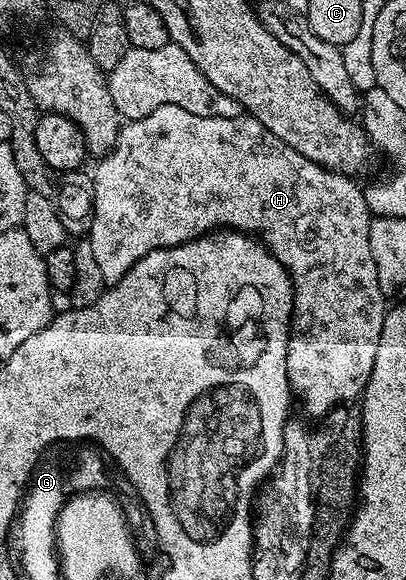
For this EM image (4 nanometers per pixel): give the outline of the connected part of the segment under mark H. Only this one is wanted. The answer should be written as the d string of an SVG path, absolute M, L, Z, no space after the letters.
M160 106L160 110L152 110L139 120L123 123L122 133L118 136L116 146L106 156L97 161L92 171L94 182L94 217L88 233L88 243L92 246L92 254L100 266L100 274L104 274L104 282L113 286L144 254L161 248L171 248L204 236L208 232L233 230L247 234L256 234L257 239L275 258L286 267L290 281L294 287L294 313L290 319L290 341L288 342L288 382L295 401L302 403L302 408L310 416L329 417L329 412L337 404L345 400L357 401L368 386L372 365L376 363L376 346L380 346L380 330L384 330L384 318L388 311L387 293L380 290L380 282L376 278L376 262L372 262L372 246L368 246L368 230L372 219L368 206L365 205L363 189L357 179L341 176L322 165L306 160L292 146L288 146L276 134L269 132L259 120L249 114L236 118L200 118L200 114L188 114L188 110L180 110L180 106Z

